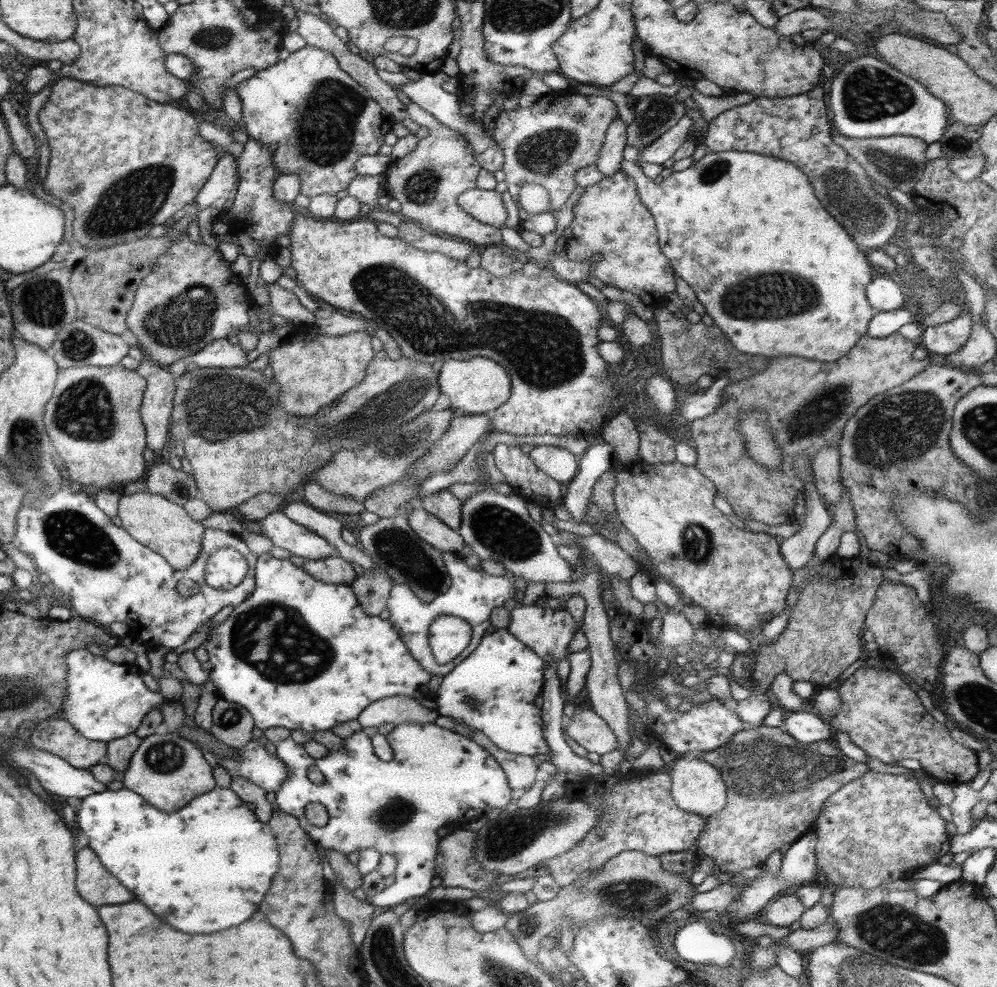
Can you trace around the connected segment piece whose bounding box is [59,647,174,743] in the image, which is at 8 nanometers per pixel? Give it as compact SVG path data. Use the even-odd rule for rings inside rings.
M86 647L70 649L66 655L66 666L66 699L59 717L68 720L88 740L107 743L132 734L147 712L161 709L162 704L174 701L168 700L153 687L140 667L132 663L111 662L106 657L90 653Z

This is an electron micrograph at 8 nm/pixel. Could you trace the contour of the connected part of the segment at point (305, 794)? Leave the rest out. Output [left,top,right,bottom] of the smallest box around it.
[274,722,511,909]

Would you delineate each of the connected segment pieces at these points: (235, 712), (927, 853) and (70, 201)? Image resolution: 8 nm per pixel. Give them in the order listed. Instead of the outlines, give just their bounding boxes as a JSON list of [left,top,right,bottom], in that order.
[[208,698,255,747],[815,771,951,890],[38,76,220,249]]

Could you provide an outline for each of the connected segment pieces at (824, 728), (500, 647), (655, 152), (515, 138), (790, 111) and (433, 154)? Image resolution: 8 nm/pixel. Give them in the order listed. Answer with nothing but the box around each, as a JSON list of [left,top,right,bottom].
[[784,711,832,744],[432,627,548,757],[638,115,693,165],[492,91,618,237],[705,82,900,251],[384,103,502,246]]

